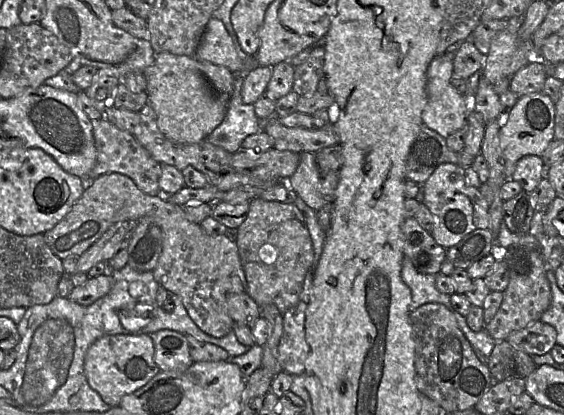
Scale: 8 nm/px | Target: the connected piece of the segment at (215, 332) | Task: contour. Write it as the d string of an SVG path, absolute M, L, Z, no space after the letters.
M103 174L95 180L86 180L82 196L73 204L71 210L51 230L43 233L51 251L61 260L68 256L82 255L113 224L123 221L139 221L145 216L152 217L163 231L163 246L156 267L152 270L154 279L165 289L178 295L195 325L213 337L223 337L231 330L235 321L228 314L227 299L230 294L246 292L246 279L241 264L236 241L225 234L207 234L200 224L190 221L183 206L169 202L167 194L160 189L157 196L142 192L133 180L123 174Z

